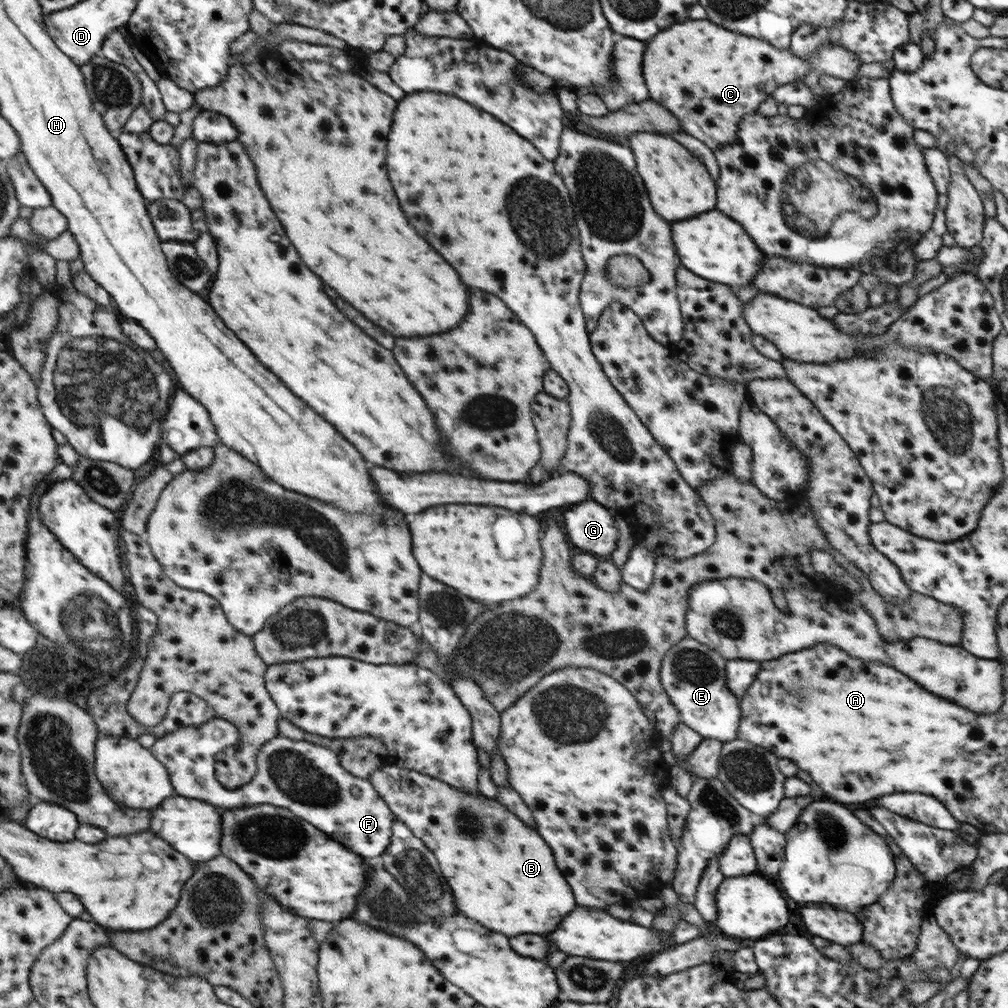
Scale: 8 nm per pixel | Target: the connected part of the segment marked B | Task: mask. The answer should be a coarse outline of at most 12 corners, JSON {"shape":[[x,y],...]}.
{"shape":[[377,768],[460,912],[508,936],[578,906],[537,829],[482,793]]}

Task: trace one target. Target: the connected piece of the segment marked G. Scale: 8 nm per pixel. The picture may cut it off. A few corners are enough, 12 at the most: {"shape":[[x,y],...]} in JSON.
{"shape":[[590,498],[564,512],[578,551],[598,558],[616,551],[608,509]]}

